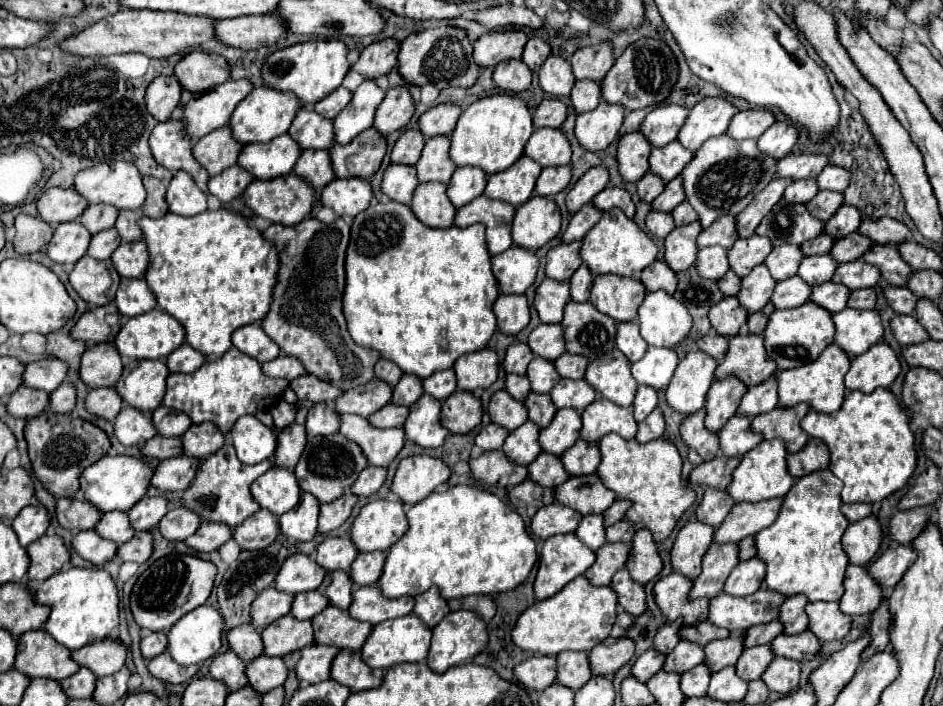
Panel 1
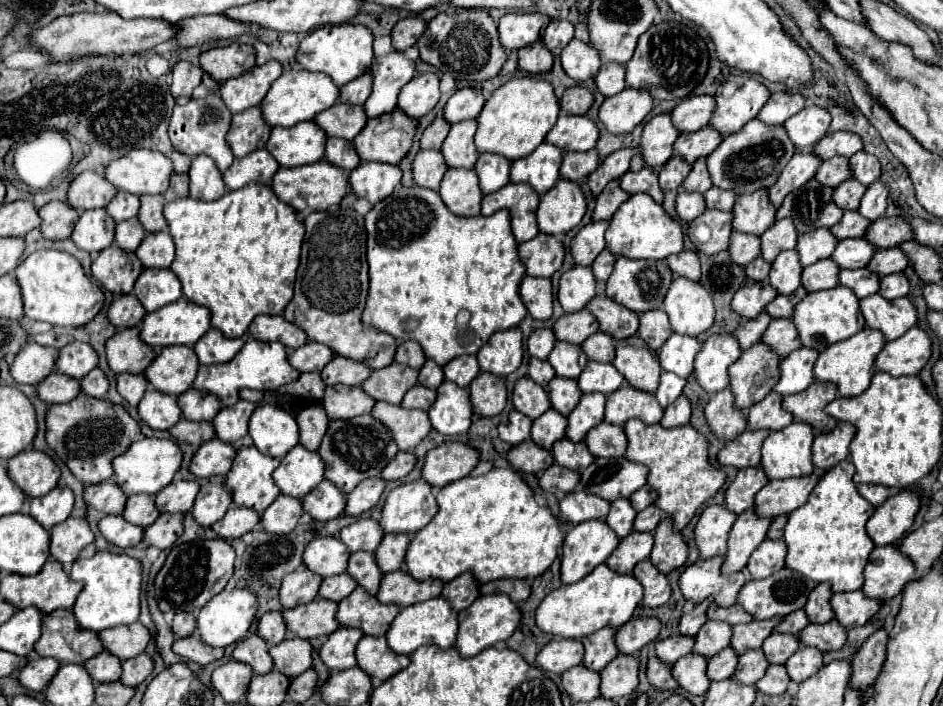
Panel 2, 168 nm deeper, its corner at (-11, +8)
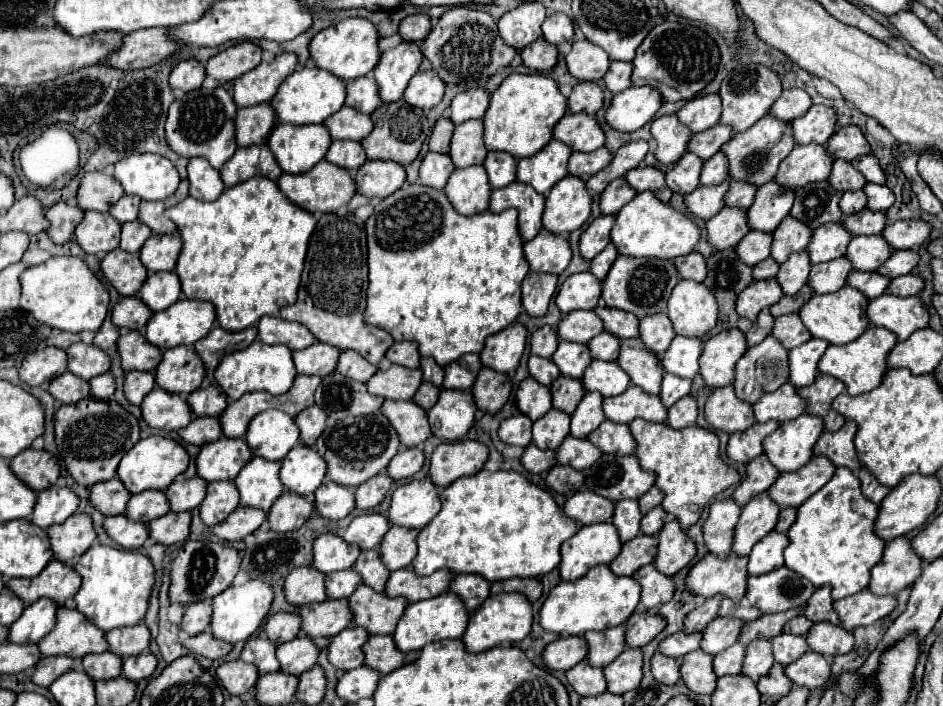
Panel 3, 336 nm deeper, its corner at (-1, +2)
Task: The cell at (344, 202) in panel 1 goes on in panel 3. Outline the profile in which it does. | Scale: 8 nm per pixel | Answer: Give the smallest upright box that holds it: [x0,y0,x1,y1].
[356,161,406,199]

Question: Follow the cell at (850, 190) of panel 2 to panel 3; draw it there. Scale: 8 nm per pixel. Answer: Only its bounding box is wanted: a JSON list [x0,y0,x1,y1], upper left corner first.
[840,191,868,215]

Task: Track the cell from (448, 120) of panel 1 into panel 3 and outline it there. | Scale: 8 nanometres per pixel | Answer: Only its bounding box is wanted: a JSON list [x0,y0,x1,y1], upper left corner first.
[450,89,490,125]

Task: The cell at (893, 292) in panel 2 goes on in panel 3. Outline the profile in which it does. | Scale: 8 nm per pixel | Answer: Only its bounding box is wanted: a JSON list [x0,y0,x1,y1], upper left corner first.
[888,275,924,297]

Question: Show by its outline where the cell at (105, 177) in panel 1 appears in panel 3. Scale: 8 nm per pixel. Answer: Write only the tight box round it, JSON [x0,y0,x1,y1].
[114,153,180,201]

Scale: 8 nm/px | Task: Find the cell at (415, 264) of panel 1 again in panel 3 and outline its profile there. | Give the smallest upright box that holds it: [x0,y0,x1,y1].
[366,183,530,367]

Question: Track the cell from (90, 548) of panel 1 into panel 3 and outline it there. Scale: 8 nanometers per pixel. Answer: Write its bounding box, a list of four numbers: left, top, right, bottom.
[104,515,148,549]

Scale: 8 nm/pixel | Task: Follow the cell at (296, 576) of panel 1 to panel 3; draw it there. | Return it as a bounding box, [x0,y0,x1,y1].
[314,533,360,573]

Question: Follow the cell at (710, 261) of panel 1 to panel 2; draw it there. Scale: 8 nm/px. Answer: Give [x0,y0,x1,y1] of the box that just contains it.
[728,233,760,265]

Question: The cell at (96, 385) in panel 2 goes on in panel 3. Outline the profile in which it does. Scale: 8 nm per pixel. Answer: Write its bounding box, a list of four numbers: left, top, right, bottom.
[90,373,116,399]

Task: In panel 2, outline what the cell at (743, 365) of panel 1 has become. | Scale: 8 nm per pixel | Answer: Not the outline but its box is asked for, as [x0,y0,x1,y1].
[760,319,800,359]

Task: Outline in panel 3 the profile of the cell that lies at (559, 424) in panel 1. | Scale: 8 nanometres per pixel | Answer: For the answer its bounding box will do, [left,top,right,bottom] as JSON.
[570,393,606,439]

